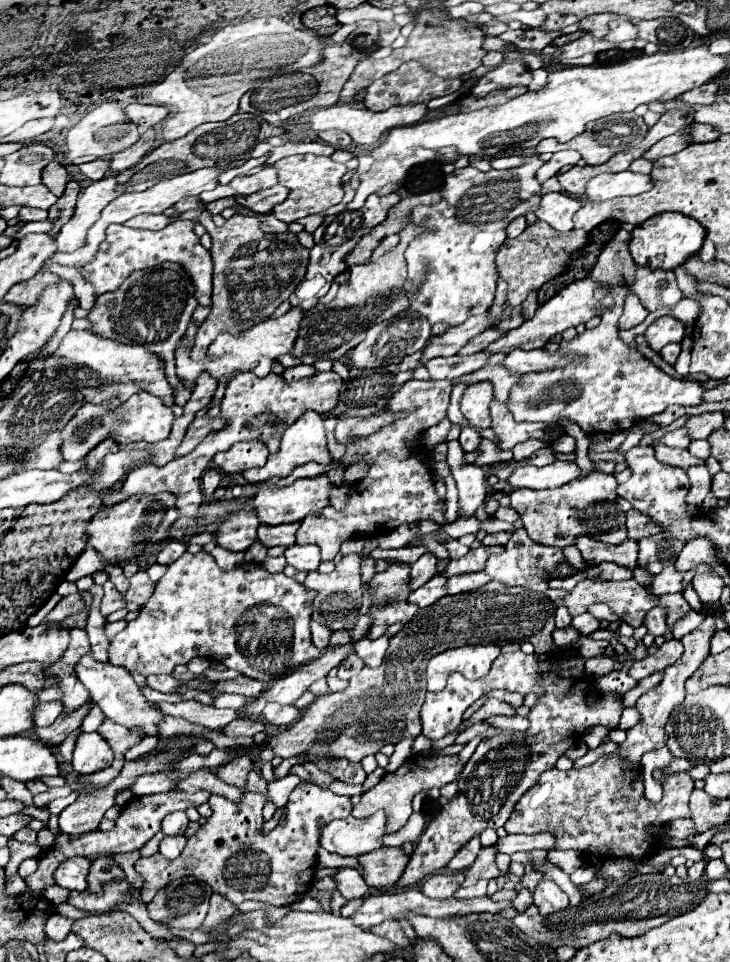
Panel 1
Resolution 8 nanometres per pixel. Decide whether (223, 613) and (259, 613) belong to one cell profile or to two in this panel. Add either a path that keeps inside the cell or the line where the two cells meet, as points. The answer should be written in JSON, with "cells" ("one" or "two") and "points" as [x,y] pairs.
{"cells":"one","points":[[238,617]]}

